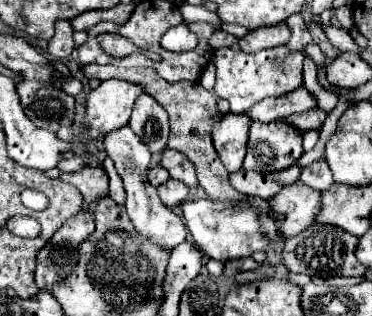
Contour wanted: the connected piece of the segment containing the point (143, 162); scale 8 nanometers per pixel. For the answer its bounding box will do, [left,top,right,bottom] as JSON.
[103,127,187,249]

